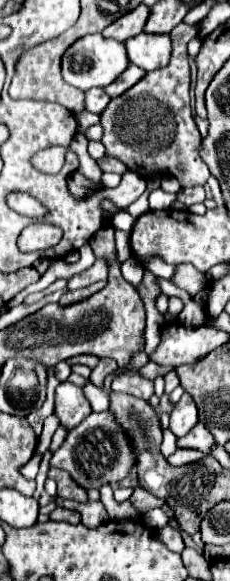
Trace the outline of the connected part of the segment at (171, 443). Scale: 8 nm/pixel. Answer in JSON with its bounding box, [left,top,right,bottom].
[160,429,177,459]

